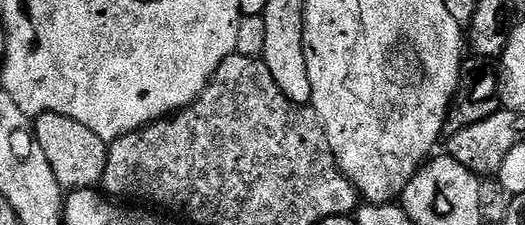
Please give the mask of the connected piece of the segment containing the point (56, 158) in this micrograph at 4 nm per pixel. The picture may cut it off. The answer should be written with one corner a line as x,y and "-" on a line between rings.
47,112
35,117
34,131
38,146
42,146
43,152
46,153
50,170
54,170
54,178
58,178
61,188
96,188
103,181
108,161
108,144
102,138
98,138
94,130
82,126
82,122
74,122
74,118

